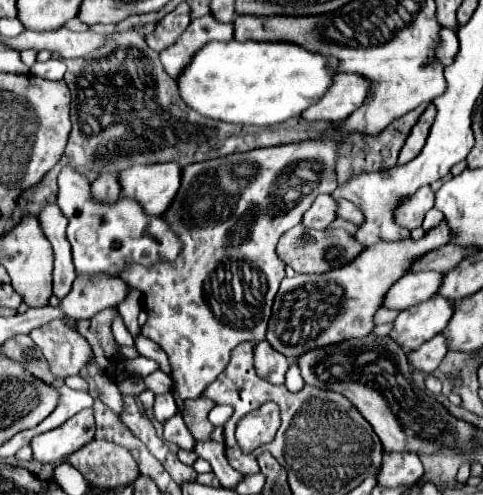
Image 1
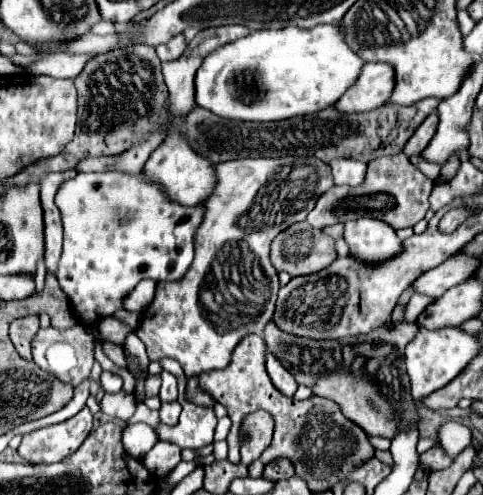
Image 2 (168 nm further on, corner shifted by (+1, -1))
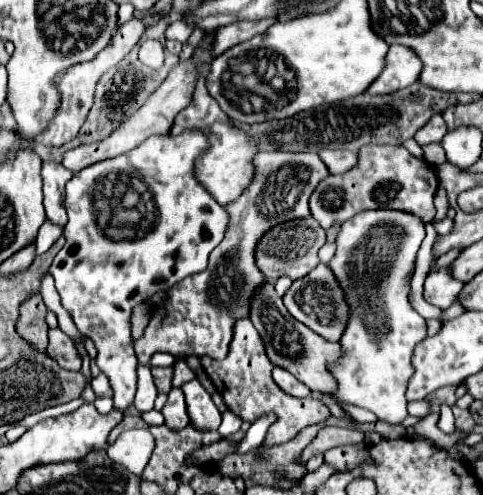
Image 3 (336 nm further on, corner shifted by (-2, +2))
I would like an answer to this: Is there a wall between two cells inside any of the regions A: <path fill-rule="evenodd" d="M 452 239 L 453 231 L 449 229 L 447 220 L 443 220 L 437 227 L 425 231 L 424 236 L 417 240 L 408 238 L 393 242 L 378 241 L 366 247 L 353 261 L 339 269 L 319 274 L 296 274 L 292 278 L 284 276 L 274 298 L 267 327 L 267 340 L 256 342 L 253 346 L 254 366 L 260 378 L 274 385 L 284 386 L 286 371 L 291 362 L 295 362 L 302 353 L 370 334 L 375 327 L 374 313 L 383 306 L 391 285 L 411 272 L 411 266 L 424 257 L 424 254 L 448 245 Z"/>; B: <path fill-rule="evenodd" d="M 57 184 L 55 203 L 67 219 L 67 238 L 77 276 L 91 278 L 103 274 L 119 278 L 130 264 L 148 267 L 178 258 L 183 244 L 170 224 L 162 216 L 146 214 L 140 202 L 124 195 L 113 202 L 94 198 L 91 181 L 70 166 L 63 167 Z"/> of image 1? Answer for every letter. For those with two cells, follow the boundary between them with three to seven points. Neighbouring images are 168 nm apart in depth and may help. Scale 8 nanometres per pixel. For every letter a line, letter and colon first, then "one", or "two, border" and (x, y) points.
A: two, border (267, 340), (278, 351), (290, 362)
B: one

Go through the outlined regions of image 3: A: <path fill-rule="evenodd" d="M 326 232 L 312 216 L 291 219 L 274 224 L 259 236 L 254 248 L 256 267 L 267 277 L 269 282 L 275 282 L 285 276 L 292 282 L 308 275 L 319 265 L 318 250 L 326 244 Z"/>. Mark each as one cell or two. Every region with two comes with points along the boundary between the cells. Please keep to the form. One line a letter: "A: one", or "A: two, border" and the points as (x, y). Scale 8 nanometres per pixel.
A: one

